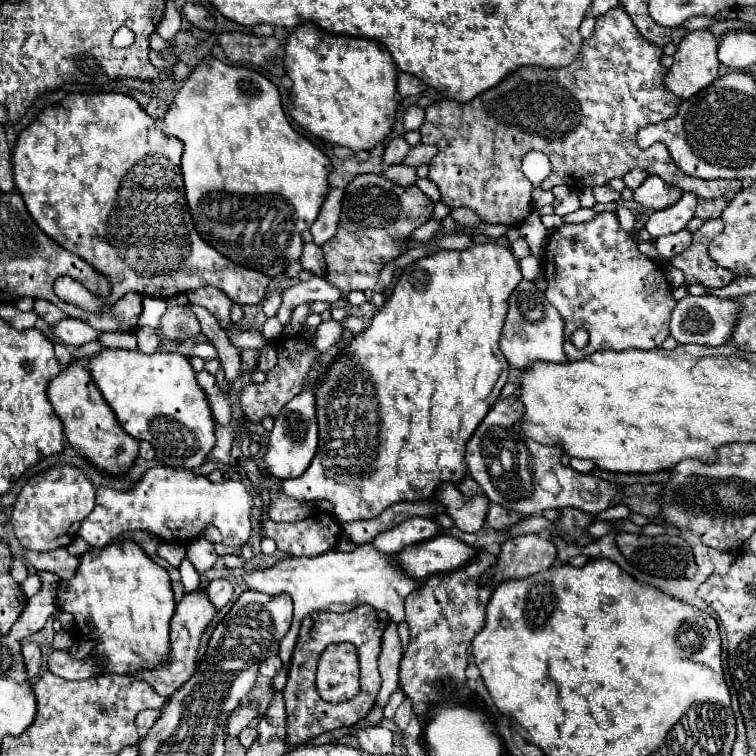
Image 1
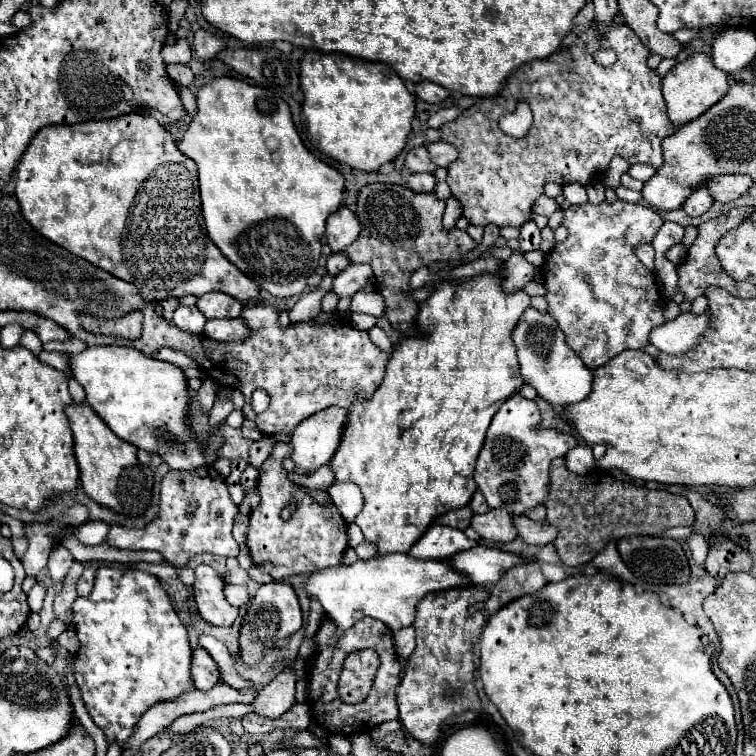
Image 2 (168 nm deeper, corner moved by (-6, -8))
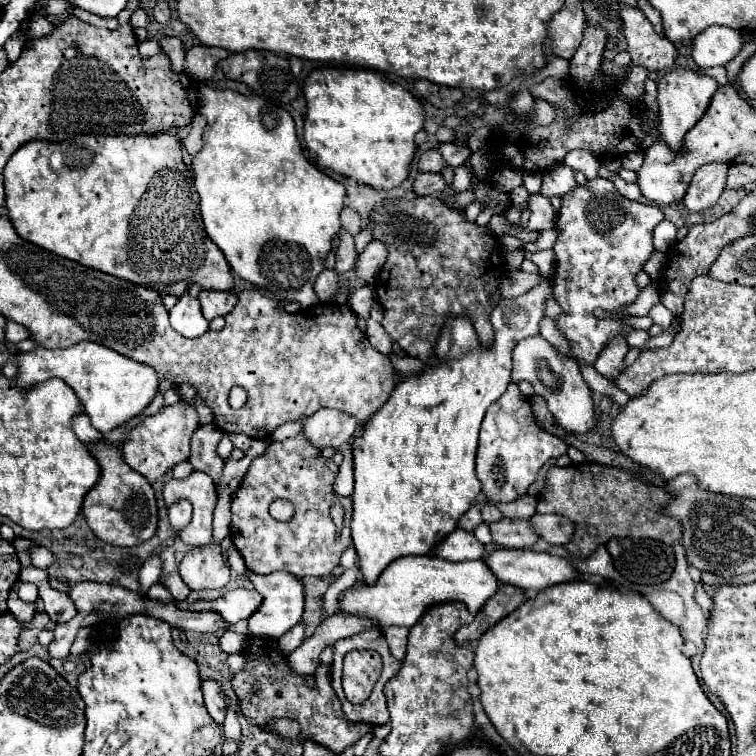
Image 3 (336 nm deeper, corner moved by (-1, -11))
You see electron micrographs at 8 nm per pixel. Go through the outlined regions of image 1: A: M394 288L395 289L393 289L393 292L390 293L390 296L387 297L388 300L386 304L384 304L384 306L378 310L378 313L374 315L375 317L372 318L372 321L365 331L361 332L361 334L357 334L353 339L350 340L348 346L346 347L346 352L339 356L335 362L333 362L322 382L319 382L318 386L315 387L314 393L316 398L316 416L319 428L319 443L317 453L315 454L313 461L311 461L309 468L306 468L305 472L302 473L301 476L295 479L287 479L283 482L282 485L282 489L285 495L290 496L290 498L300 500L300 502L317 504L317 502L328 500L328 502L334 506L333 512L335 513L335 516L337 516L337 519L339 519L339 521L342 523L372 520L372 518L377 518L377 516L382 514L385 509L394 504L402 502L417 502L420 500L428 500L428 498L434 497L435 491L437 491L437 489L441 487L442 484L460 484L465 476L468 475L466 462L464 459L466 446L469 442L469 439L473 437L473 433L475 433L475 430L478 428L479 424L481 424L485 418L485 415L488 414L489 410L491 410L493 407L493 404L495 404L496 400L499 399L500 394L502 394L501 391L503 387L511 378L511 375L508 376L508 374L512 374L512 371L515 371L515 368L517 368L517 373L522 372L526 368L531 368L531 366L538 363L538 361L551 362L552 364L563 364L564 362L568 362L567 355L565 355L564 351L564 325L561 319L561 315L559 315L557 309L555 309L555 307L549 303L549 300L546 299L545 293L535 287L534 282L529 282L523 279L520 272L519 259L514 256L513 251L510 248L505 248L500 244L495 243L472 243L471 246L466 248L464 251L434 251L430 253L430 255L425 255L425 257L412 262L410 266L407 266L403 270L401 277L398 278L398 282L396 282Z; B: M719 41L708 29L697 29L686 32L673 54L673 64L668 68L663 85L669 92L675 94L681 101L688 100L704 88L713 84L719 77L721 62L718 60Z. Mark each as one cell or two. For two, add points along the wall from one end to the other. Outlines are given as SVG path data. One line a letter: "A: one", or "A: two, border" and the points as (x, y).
A: two, border (523, 280), (512, 290), (508, 298), (508, 308), (499, 337), (499, 349), (512, 370)
B: one

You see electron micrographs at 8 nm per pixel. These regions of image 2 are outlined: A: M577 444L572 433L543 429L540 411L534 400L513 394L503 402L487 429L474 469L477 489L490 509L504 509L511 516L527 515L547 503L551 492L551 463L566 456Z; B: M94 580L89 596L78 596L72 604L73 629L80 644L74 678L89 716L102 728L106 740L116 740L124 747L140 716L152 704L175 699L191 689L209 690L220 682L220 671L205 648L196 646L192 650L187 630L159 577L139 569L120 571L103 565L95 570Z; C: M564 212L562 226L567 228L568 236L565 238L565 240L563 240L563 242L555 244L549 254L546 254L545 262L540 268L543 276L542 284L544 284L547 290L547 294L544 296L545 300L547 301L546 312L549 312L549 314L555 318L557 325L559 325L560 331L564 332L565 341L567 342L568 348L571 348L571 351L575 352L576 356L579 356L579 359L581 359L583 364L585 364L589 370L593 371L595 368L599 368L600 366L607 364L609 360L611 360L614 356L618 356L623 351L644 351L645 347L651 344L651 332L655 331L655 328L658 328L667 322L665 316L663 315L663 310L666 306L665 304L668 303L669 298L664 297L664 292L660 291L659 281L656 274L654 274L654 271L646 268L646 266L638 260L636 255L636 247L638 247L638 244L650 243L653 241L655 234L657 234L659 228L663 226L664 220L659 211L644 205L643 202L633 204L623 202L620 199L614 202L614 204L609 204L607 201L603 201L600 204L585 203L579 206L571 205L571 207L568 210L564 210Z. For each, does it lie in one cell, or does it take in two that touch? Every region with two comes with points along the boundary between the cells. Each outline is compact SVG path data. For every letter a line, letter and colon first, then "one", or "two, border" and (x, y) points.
A: one
B: two, border (192, 650), (189, 674), (194, 688)
C: one

